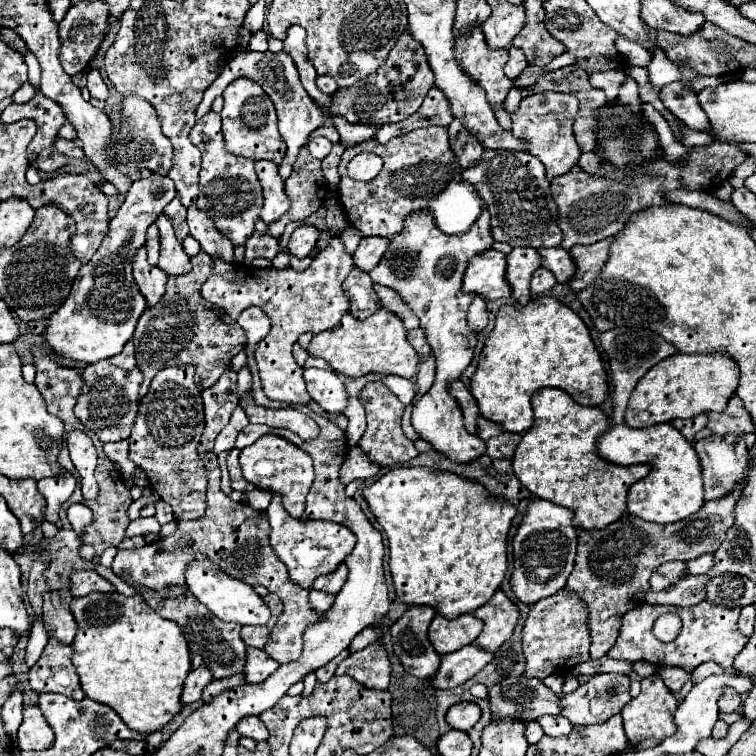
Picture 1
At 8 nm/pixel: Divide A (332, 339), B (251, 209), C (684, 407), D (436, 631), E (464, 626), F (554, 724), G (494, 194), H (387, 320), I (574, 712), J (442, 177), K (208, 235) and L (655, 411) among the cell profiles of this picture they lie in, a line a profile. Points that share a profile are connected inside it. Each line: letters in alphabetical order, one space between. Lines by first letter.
A H
B
C L
D E
F
G
I
J
K

